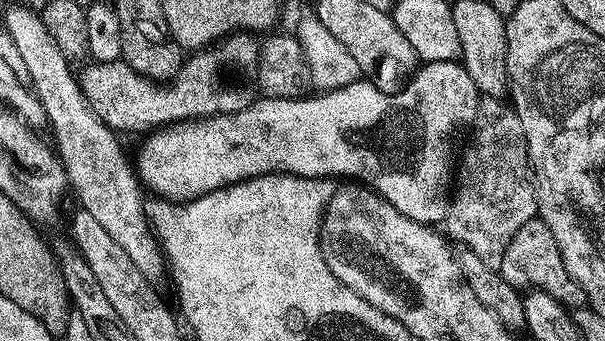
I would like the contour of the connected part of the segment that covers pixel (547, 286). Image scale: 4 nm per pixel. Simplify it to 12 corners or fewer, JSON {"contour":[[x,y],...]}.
{"contour":[[543,221],[525,223],[497,268],[517,290],[587,305]]}

